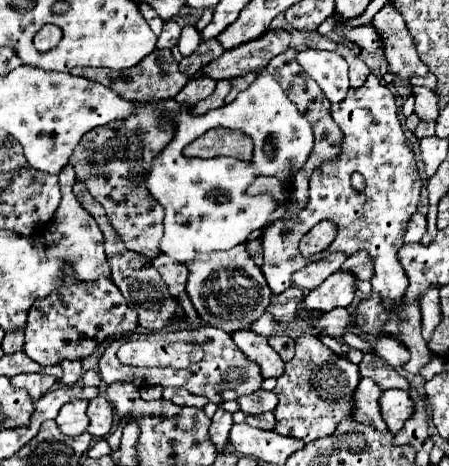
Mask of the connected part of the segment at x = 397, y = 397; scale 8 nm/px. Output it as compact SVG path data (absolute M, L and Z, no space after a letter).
M384 390L380 398L380 410L384 422L388 424L388 430L400 432L402 424L410 420L410 416L414 414L414 402L410 400L410 394L404 390Z

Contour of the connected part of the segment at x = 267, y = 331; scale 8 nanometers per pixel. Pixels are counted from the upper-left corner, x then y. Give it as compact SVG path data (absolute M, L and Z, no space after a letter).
M266 312L264 316L260 316L260 318L250 326L250 330L254 330L256 334L262 334L262 336L276 334L276 332L278 332L278 330L282 330L282 328L286 328L286 324L276 322L268 312Z

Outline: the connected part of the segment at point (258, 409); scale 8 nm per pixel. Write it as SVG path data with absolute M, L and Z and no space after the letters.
M258 390L250 396L240 396L236 400L242 408L244 414L262 414L262 412L272 412L278 404L276 400L276 394L274 392L268 392L268 390Z

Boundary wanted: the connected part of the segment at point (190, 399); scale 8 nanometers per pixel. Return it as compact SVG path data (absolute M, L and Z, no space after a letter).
M166 388L162 390L162 398L170 400L178 406L196 406L196 408L204 408L208 404L208 400L204 400L202 396L194 396L182 388Z

